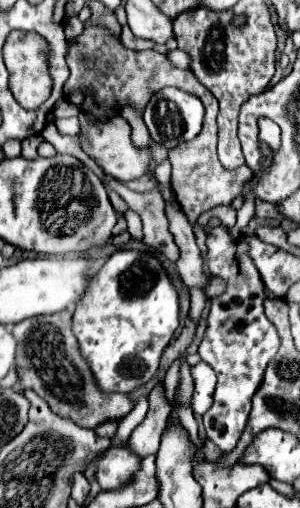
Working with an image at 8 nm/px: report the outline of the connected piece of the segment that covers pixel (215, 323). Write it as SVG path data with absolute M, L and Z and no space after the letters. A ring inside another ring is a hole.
M226 227L212 229L208 237L208 269L212 275L218 275L228 281L224 295L212 299L212 309L208 317L208 329L200 343L198 355L206 361L218 377L214 403L204 413L206 439L210 439L222 453L228 453L236 447L252 407L252 395L262 383L264 371L270 359L280 349L280 337L276 327L264 315L262 301L266 297L264 283L252 265L252 259L244 253L240 241L232 241ZM212 359L216 359L212 363Z

